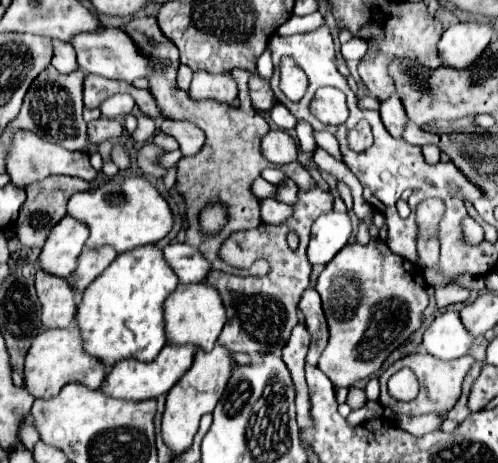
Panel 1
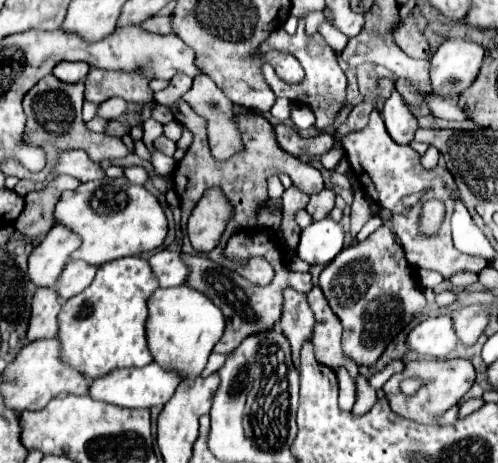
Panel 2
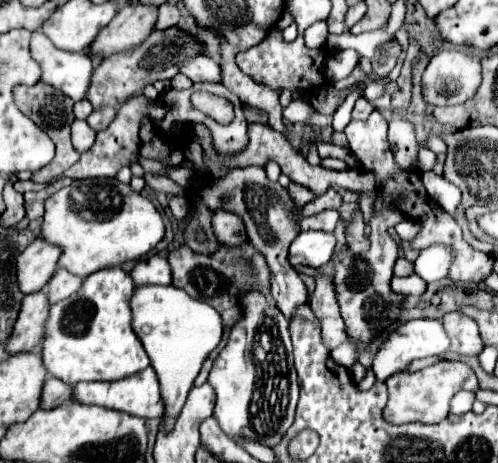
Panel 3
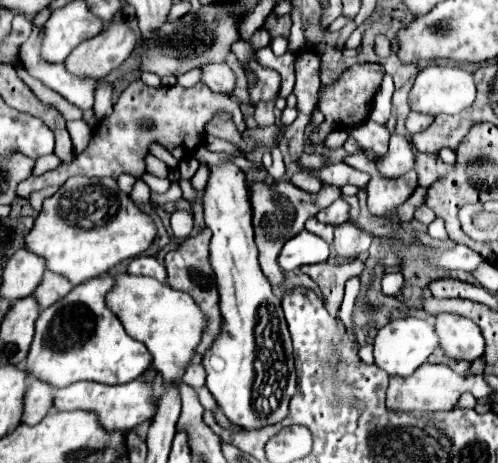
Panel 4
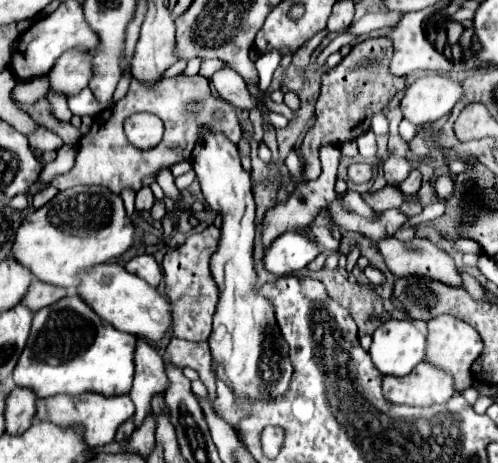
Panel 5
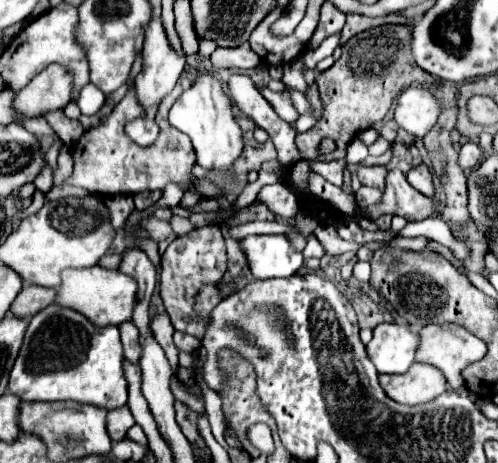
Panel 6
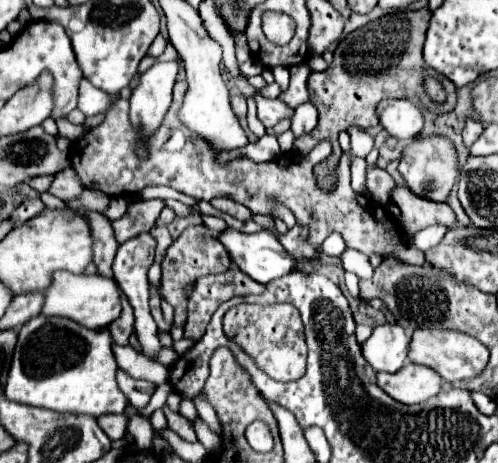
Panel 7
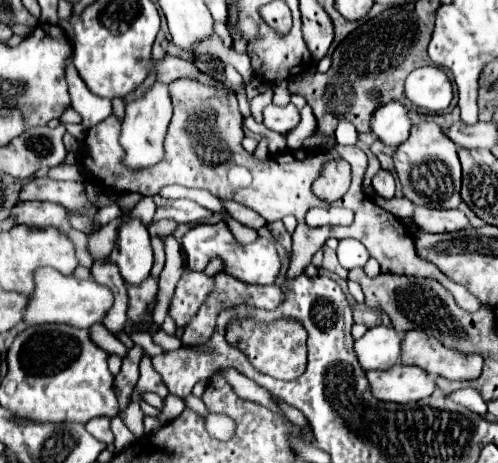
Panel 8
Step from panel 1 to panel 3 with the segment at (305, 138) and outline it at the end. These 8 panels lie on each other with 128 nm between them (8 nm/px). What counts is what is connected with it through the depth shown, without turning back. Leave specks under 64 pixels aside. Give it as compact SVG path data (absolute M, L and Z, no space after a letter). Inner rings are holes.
M292 100L284 108L284 120L288 122L308 122L308 118L314 114L314 108L306 100Z

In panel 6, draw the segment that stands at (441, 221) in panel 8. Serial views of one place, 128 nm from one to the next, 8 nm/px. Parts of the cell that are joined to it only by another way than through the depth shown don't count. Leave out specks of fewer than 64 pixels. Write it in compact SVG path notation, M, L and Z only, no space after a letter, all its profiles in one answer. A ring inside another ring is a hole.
M390 170L380 202L366 212L372 220L380 218L382 214L398 214L404 216L408 222L414 222L436 216L438 204L432 198L416 192L400 170Z

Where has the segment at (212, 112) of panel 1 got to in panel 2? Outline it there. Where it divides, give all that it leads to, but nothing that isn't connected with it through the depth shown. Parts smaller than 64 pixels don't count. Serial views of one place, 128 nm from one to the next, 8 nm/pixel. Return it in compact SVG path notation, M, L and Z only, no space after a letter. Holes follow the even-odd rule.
M154 16L154 18L146 20L142 28L144 28L144 30L148 30L148 32L170 34L170 32L172 32L172 28L170 28L170 16ZM178 100L174 106L172 106L172 112L174 116L194 134L194 140L190 144L190 148L186 150L186 156L184 160L174 168L174 190L180 194L180 208L182 208L182 232L184 232L184 244L182 244L182 252L186 254L198 254L190 242L188 242L188 236L186 236L186 222L188 222L188 216L190 212L194 210L194 206L198 204L198 198L202 198L202 194L208 190L208 188L220 188L226 196L226 200L234 206L234 216L228 220L226 224L226 230L220 238L220 244L204 254L206 258L230 268L230 270L236 270L242 278L250 280L252 284L258 284L258 286L266 286L272 278L274 278L274 270L272 266L268 264L268 261L262 257L252 257L246 264L238 264L238 262L230 261L224 256L224 242L234 234L234 232L240 232L240 230L246 230L246 228L252 228L254 226L254 220L256 220L256 214L258 214L258 208L260 204L264 204L266 200L266 178L268 176L274 176L274 174L288 174L294 182L294 186L298 190L302 190L304 194L316 194L324 188L324 180L322 180L322 174L320 170L316 170L312 164L306 164L302 162L300 158L284 152L276 140L276 134L274 134L274 126L262 118L260 114L254 114L254 112L246 112L246 114L236 114L236 120L240 124L240 130L242 130L242 140L244 140L244 152L238 152L236 156L232 156L230 160L226 162L216 162L210 154L210 146L208 146L208 138L206 138L206 126L204 126L204 118L200 118L184 100Z

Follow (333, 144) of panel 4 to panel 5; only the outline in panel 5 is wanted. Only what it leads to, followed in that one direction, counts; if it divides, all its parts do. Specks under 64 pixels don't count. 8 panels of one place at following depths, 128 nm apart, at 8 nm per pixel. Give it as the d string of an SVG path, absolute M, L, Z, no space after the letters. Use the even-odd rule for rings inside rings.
M324 146L320 150L319 157L322 169L320 178L314 180L314 182L298 186L284 202L278 202L272 210L268 210L268 214L264 218L264 232L262 232L262 242L264 244L270 244L282 232L308 226L308 222L318 214L318 210L324 208L324 206L328 206L334 200L334 196L336 196L334 182L336 182L336 168L338 168L338 162L340 162L340 148L336 148L336 146Z

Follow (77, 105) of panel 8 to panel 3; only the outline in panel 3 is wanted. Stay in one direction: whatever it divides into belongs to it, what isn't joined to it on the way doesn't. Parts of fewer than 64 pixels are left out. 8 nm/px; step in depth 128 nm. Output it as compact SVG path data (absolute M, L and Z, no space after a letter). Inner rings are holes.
M39 31L32 34L30 50L32 57L42 66L42 82L62 90L64 96L72 98L74 102L86 98L94 66L84 52L62 52L54 48L52 42Z

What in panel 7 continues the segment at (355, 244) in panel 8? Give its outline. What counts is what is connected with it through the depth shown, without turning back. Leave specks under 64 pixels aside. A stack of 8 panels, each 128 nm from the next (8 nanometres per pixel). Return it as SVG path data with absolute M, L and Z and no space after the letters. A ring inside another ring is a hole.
M346 248L342 252L340 260L342 260L342 266L346 272L354 272L358 278L370 278L372 276L372 266L370 266L370 260L366 254L352 250L352 248Z

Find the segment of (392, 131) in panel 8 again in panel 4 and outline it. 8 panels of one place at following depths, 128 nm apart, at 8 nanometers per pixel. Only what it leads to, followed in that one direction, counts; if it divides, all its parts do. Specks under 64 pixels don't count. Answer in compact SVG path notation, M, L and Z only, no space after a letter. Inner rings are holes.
M432 64L416 76L416 82L410 90L410 110L428 116L458 114L464 108L468 108L474 102L474 98L476 98L476 86L470 72L448 64Z

